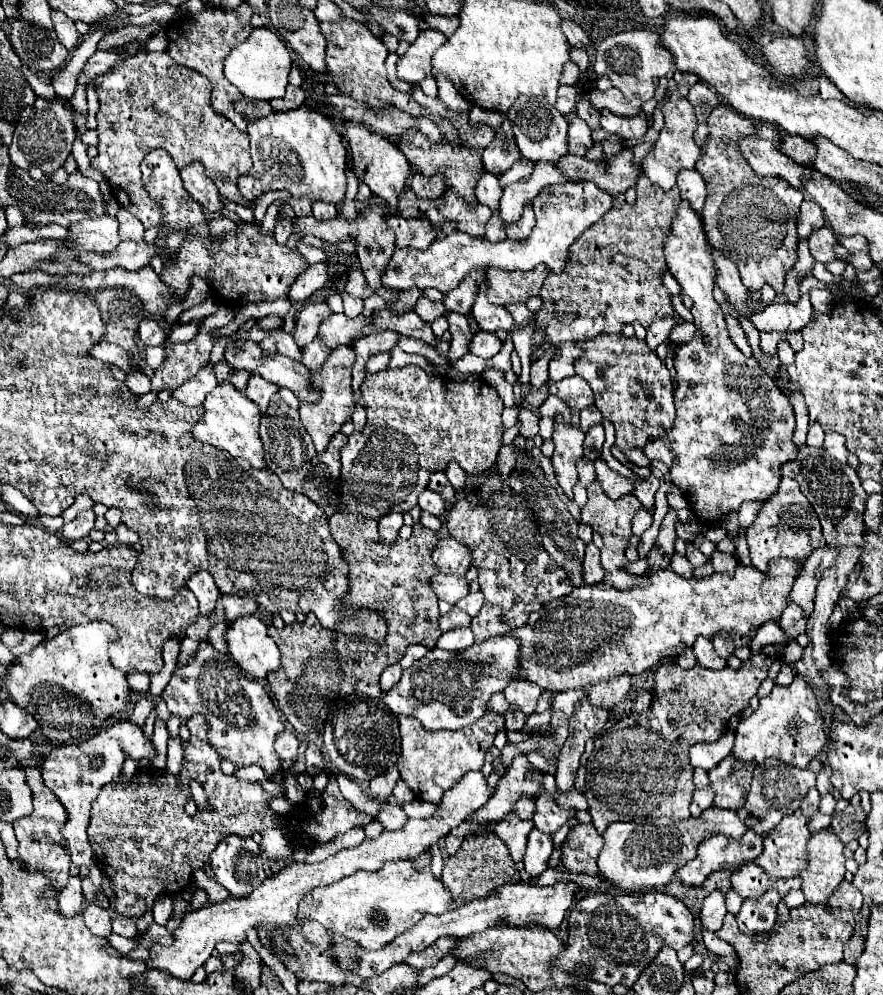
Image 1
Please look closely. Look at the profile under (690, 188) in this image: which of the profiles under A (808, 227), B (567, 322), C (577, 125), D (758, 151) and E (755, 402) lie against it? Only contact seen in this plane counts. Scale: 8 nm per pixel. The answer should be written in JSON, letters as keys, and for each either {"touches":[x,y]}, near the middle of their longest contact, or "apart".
{"A":"apart","B":{"touches":[679,192]},"C":"apart","D":"apart","E":{"touches":[692,207]}}

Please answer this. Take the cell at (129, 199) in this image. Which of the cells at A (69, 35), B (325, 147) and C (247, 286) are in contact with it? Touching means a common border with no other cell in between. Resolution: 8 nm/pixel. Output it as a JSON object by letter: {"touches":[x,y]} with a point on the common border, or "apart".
{"A":"apart","B":{"touches":[246,173]},"C":{"touches":[143,182]}}

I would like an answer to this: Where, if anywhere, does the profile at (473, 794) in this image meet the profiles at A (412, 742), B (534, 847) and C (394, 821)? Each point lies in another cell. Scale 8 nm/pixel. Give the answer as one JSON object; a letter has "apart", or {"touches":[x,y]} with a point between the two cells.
{"A":{"touches":[456,783]},"B":"apart","C":{"touches":[399,828]}}

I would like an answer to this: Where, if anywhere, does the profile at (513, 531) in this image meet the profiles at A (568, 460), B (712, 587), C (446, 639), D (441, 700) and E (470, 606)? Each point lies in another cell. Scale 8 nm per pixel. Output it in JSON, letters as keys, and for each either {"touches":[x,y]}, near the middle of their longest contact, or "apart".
{"A":"apart","B":{"touches":[542,607]},"C":{"touches":[473,634]},"D":{"touches":[490,637]},"E":{"touches":[482,605]}}

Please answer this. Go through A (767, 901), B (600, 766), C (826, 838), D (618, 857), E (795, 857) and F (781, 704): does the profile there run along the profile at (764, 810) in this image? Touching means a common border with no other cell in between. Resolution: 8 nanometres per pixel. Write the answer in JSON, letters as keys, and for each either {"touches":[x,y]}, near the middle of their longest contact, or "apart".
{"A":"apart","B":"apart","C":"apart","D":{"touches":[741,819]},"E":{"touches":[781,820]},"F":{"touches":[788,763]}}

